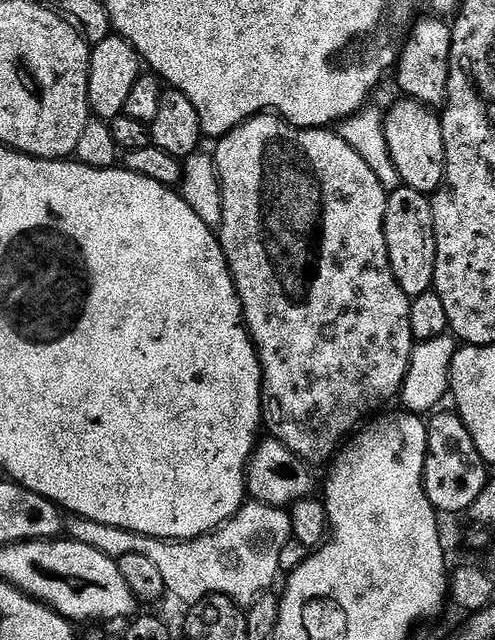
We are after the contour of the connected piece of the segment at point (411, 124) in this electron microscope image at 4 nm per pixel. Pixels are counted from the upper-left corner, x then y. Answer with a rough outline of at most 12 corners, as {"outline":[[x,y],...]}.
{"outline":[[400,99],[384,113],[401,182],[435,194],[445,184],[439,116]]}

